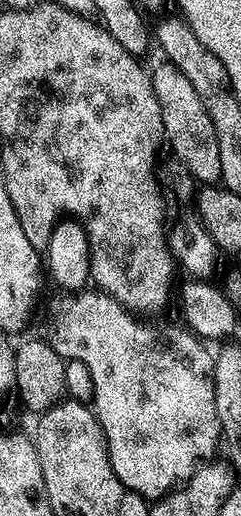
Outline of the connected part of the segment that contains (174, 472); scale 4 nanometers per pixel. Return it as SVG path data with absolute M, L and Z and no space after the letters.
M87 287L77 291L62 291L50 301L50 310L46 313L45 340L67 361L79 361L88 367L92 374L92 387L94 388L94 399L92 408L98 416L100 427L104 431L104 439L108 447L108 459L112 463L112 471L116 471L116 479L124 483L136 495L147 499L161 499L167 494L175 492L183 483L189 482L200 469L203 463L218 449L218 443L223 440L220 419L217 417L216 391L214 390L214 365L215 354L209 353L207 342L199 337L197 333L190 332L181 324L169 325L166 321L141 321L137 312L131 311L122 305L121 302L109 297L94 287Z

